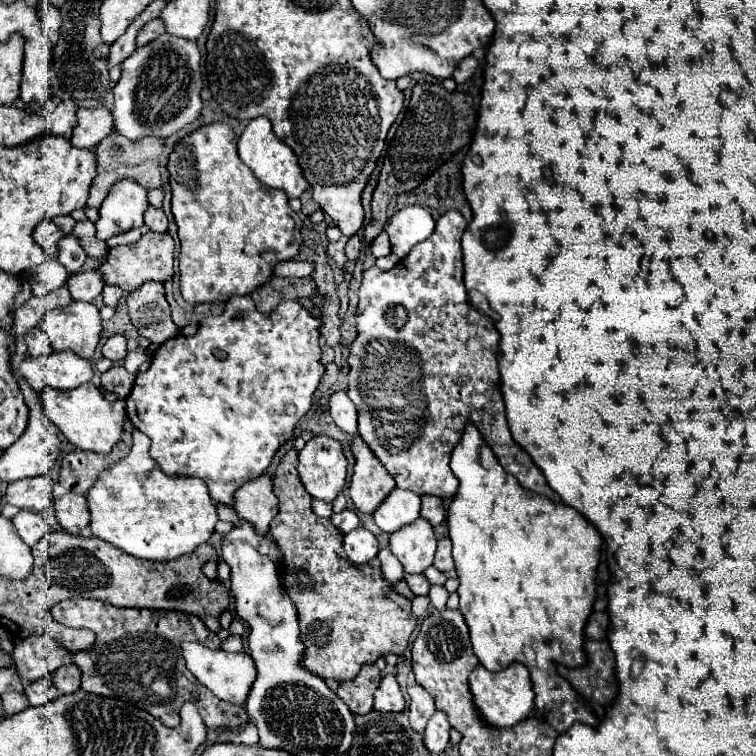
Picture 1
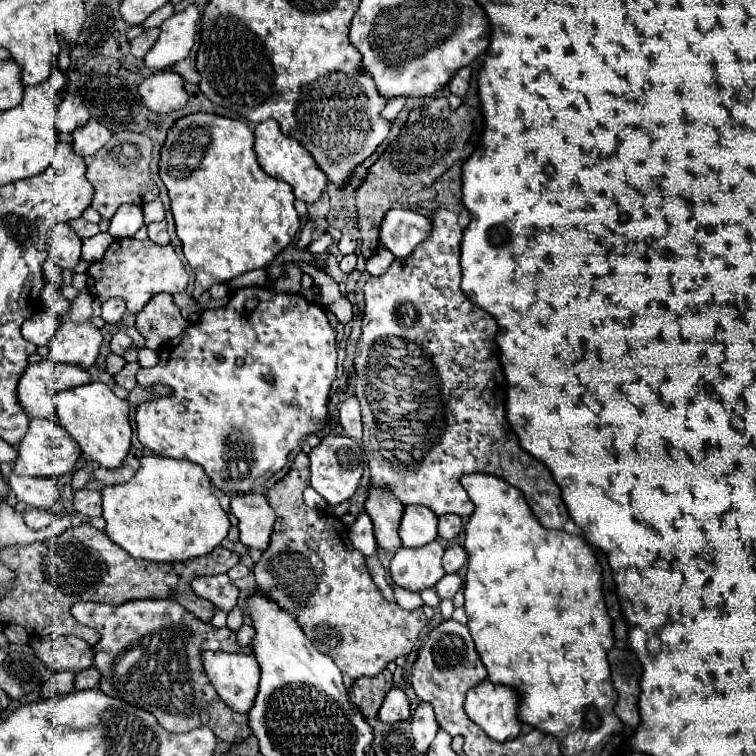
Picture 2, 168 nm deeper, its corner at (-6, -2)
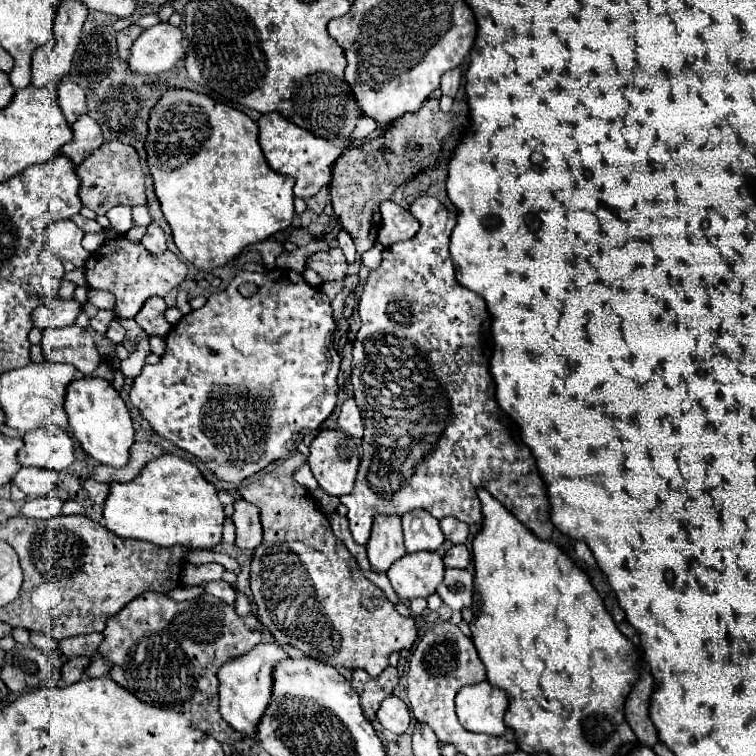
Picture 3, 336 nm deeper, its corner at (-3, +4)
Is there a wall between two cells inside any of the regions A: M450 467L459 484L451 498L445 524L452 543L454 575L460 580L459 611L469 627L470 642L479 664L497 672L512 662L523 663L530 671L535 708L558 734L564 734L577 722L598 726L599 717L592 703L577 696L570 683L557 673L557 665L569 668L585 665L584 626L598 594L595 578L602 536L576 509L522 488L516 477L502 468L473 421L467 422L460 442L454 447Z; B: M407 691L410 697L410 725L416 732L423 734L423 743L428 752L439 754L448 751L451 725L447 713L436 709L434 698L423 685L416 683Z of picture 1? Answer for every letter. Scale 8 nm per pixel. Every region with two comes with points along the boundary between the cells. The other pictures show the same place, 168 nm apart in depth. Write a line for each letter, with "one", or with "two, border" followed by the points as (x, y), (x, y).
A: one
B: two, border (437, 710), (426, 721), (423, 733)

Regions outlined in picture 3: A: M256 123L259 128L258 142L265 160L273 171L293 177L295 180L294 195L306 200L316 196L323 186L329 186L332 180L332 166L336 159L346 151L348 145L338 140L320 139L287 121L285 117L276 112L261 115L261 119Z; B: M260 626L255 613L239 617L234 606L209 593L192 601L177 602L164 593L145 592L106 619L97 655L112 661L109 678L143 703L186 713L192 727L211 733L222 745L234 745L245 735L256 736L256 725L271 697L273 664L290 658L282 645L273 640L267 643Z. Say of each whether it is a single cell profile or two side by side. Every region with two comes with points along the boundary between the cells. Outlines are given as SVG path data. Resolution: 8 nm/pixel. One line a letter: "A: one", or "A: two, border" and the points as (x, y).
A: one
B: two, border (265, 640), (242, 654), (229, 658), (215, 675), (220, 715), (244, 735)

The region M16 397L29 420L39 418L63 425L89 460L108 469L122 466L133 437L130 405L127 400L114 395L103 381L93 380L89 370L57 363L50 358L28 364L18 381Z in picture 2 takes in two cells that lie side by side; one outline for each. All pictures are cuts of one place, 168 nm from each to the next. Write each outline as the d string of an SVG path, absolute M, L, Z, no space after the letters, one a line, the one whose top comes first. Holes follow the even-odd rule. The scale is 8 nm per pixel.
M48 358L39 363L28 364L18 381L16 397L22 407L22 411L24 411L26 417L29 417L29 420L39 418L59 422L56 404L54 404L53 400L56 393L80 387L80 385L84 385L92 380L92 373L89 370L80 369L76 365L57 363L53 359Z
M92 380L80 387L56 393L53 398L59 417L59 424L68 431L80 445L82 454L108 469L117 469L131 449L133 437L129 418L129 403L119 399L103 381Z

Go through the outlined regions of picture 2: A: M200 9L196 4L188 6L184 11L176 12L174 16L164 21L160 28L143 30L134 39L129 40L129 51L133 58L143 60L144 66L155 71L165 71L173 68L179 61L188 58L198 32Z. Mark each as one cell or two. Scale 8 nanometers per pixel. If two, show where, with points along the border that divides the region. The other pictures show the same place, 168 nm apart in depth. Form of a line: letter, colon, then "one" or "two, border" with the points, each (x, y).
A: two, border (159, 28), (155, 40), (145, 53), (143, 59)

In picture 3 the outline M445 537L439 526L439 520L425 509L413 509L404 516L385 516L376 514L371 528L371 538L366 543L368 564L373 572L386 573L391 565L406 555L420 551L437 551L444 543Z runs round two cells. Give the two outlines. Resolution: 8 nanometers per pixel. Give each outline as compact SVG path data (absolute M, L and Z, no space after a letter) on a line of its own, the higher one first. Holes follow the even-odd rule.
M413 509L402 516L402 531L407 553L437 551L445 537L439 526L439 520L425 509Z
M376 514L372 523L371 538L365 548L372 571L386 573L395 561L407 553L402 516Z

